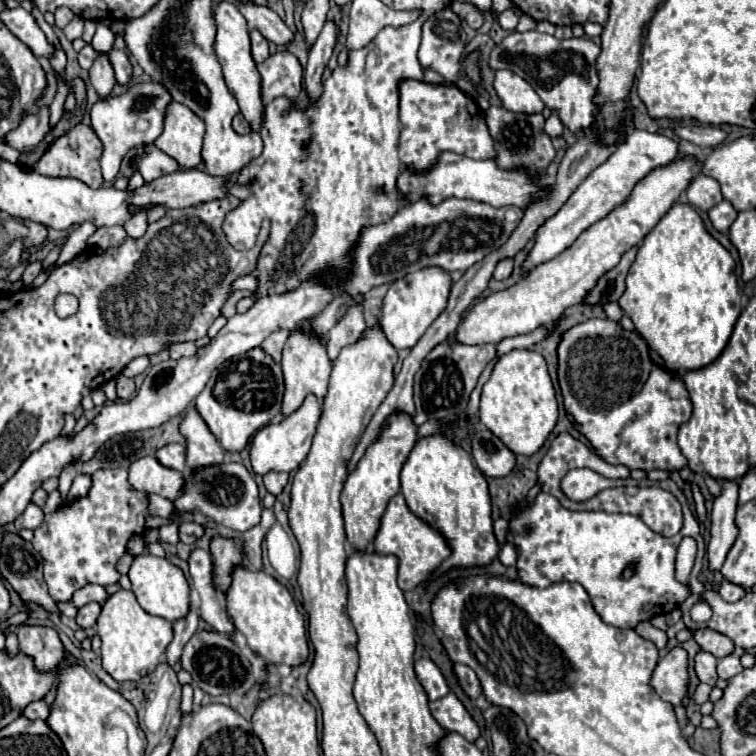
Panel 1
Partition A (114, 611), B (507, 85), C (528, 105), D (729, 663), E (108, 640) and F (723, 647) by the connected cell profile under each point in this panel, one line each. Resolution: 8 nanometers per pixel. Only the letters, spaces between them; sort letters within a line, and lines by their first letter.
A E
B C
D
F

